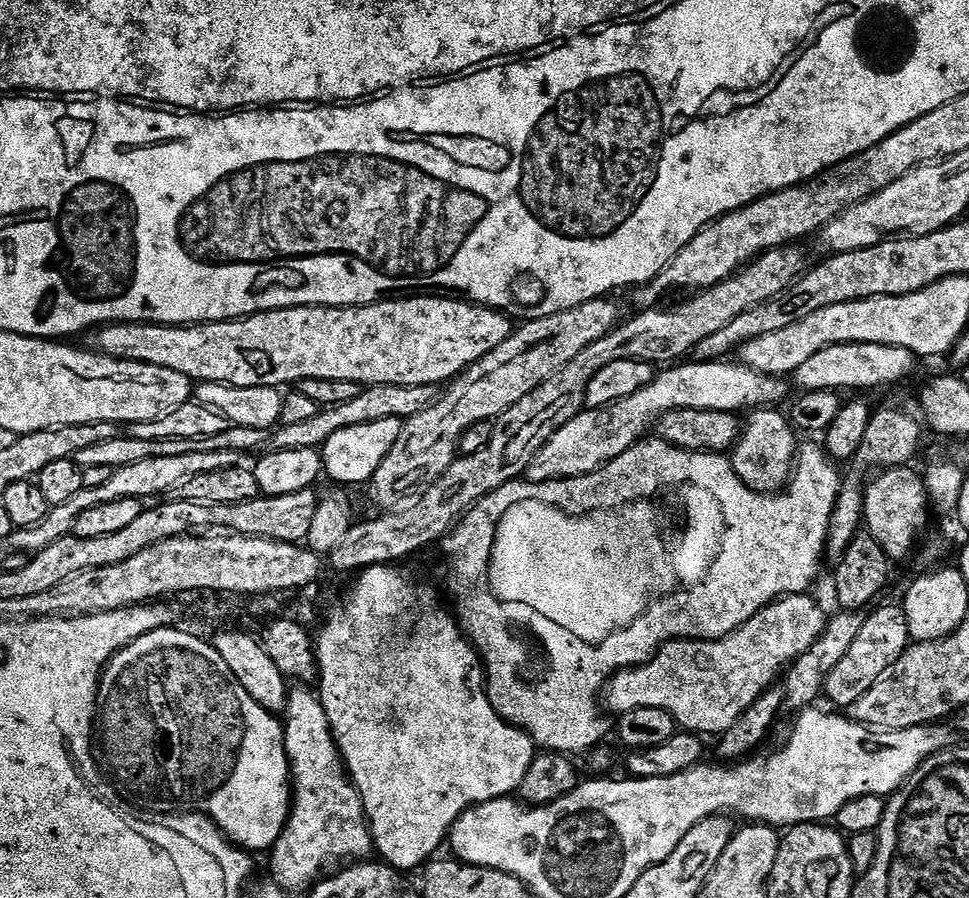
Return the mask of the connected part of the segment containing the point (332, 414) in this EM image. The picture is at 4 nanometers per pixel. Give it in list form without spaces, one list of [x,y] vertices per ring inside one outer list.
[[[369,384],[361,387],[358,398],[350,398],[350,402],[330,404],[321,407],[314,418],[295,426],[280,424],[269,435],[264,443],[264,452],[281,452],[282,450],[317,450],[323,449],[324,443],[338,430],[350,430],[350,426],[366,426],[366,422],[382,422],[382,418],[398,418],[401,422],[414,418],[414,414],[422,414],[438,398],[435,384],[426,386],[394,386],[393,384]]]

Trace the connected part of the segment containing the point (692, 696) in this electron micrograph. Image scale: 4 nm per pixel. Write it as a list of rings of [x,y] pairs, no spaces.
[[[808,594],[781,596],[758,610],[754,618],[716,640],[671,640],[657,650],[652,660],[633,668],[623,668],[608,677],[602,693],[603,707],[609,713],[619,714],[638,710],[642,706],[658,706],[658,710],[670,713],[683,731],[694,732],[704,738],[719,737],[720,733],[734,726],[737,718],[752,706],[767,688],[777,683],[778,677],[792,661],[810,650],[814,642],[818,642],[826,623],[826,615],[824,616],[823,610],[820,609],[819,602],[811,600],[810,597]]]

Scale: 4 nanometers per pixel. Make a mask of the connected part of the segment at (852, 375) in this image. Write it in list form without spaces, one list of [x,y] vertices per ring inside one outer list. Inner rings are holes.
[[[839,344],[818,350],[794,374],[794,384],[804,392],[830,392],[840,388],[880,388],[904,380],[918,364],[918,357],[902,346],[881,344]]]

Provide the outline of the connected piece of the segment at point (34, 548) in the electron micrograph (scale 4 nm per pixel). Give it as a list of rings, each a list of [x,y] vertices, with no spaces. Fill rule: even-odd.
[[[198,450],[186,454],[174,454],[166,458],[145,458],[143,462],[130,462],[130,466],[122,466],[110,474],[109,480],[102,486],[84,487],[74,494],[74,498],[61,504],[49,507],[46,518],[34,526],[17,528],[10,534],[6,542],[9,553],[26,552],[35,554],[46,550],[58,538],[66,538],[72,535],[74,522],[78,522],[78,514],[85,510],[91,510],[94,506],[102,506],[105,502],[118,502],[118,498],[134,498],[135,500],[147,501],[147,496],[160,498],[163,492],[175,493],[180,485],[185,484],[190,478],[198,478],[198,474],[210,474],[210,470],[226,470],[227,468],[239,468],[242,464],[242,456],[239,452],[230,450]]]

